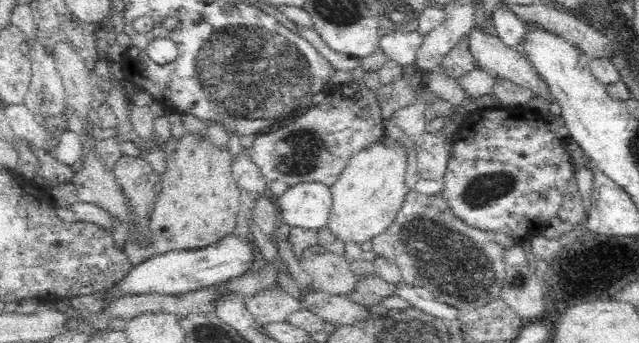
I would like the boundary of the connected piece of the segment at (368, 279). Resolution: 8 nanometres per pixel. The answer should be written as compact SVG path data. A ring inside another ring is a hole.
M374 273L369 276L360 276L356 280L356 287L347 295L347 298L367 307L381 305L380 302L384 297L394 294L397 295L395 286Z

